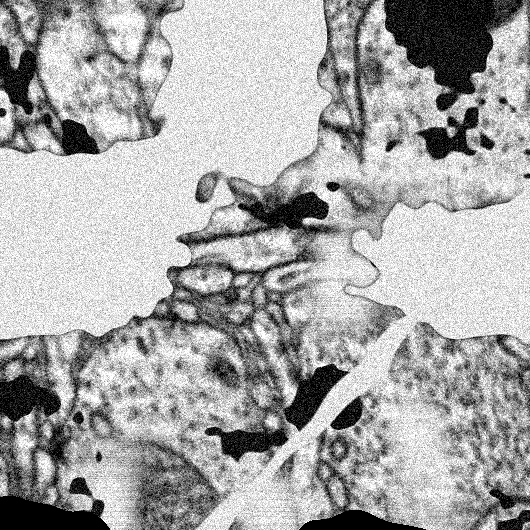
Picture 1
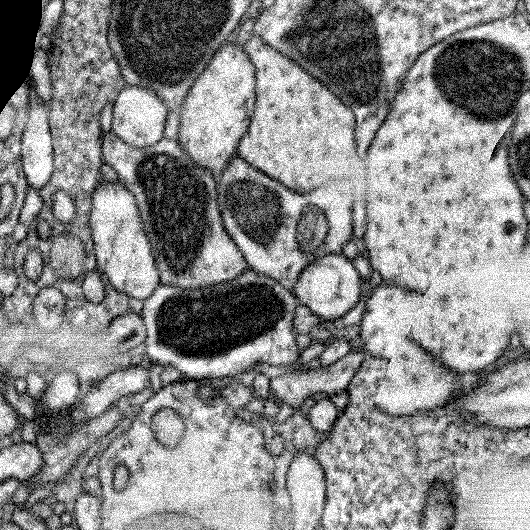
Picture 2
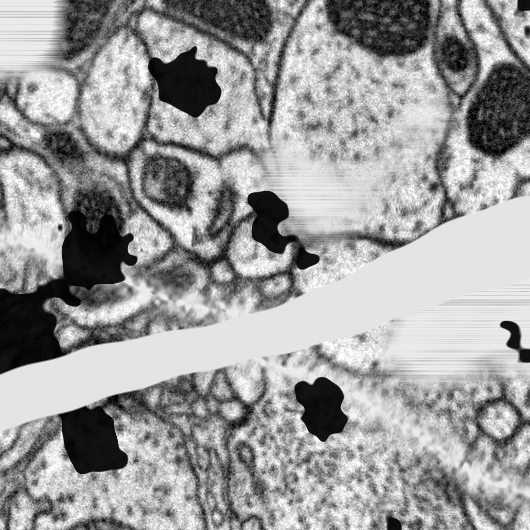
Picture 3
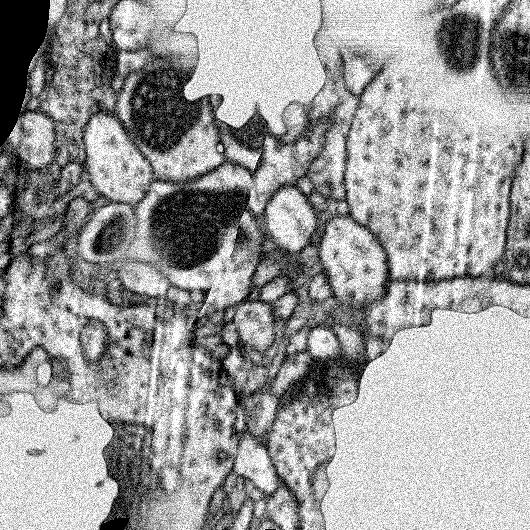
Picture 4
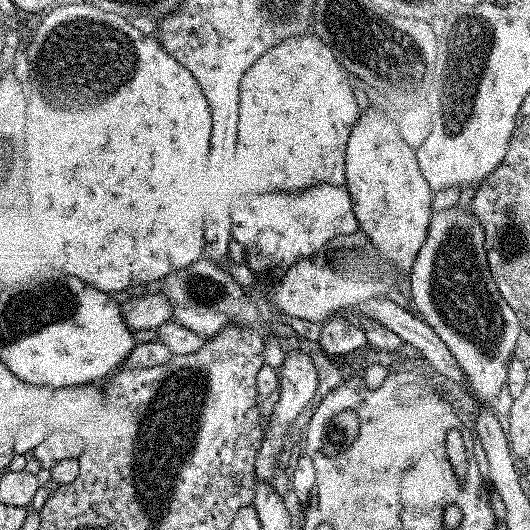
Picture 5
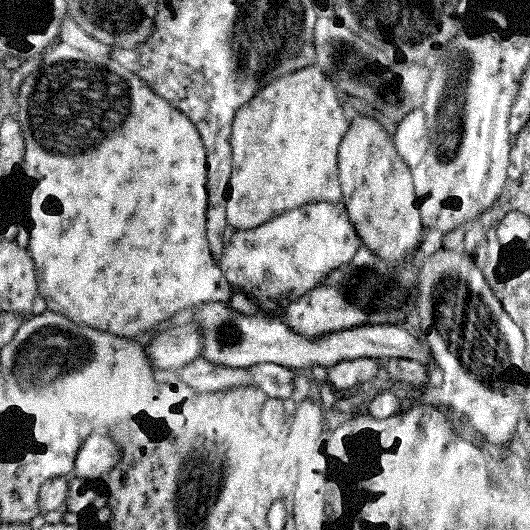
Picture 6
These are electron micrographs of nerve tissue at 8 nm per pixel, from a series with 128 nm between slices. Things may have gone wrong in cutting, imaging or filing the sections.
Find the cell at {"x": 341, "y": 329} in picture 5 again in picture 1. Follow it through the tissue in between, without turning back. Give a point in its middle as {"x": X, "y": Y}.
{"x": 204, "y": 280}

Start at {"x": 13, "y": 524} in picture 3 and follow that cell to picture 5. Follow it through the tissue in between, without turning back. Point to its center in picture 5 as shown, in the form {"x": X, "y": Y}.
{"x": 450, "y": 281}

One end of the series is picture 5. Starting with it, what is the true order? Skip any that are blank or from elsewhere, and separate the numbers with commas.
5, 6, 1, 3, 2, 4

